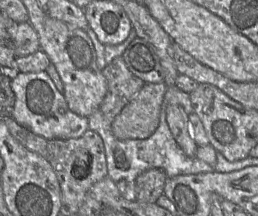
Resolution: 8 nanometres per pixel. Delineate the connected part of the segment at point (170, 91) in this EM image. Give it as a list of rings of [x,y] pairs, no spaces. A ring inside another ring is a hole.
[[[176,86],[168,87],[161,106],[159,126],[156,131],[147,139],[117,139],[112,132],[112,124],[106,120],[100,109],[96,109],[88,117],[89,129],[98,133],[103,140],[108,177],[114,182],[117,183],[121,180],[135,181],[141,173],[153,168],[163,170],[168,178],[178,175],[199,174],[215,171],[213,166],[209,165],[208,163],[196,157],[188,157],[180,148],[177,141],[174,139],[166,120],[166,109],[169,104],[179,104],[187,115],[194,113],[189,93],[180,90]],[[115,150],[121,150],[125,154],[126,160],[129,163],[128,169],[121,170],[116,166],[114,156]]]

